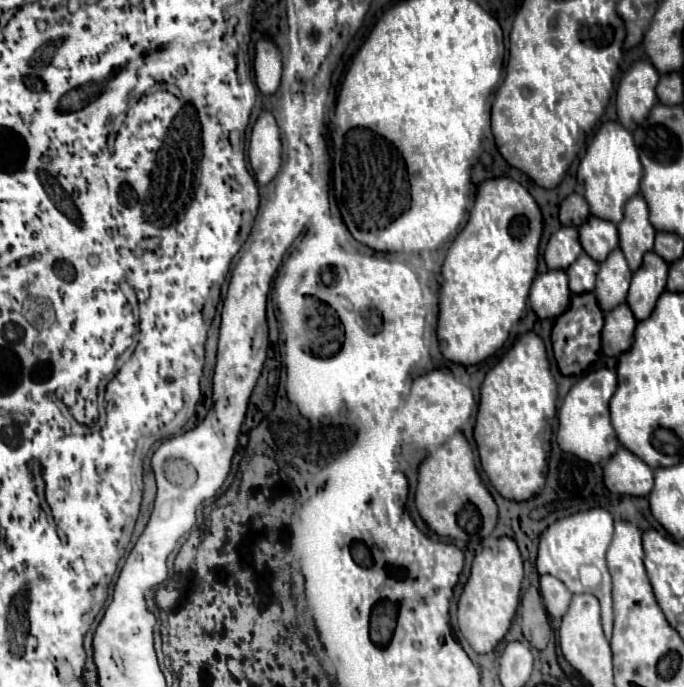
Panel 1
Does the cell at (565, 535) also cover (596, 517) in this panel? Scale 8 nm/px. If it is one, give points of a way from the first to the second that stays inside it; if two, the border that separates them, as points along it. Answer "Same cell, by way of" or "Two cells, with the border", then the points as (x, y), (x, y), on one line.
Same cell, by way of (566, 545)

